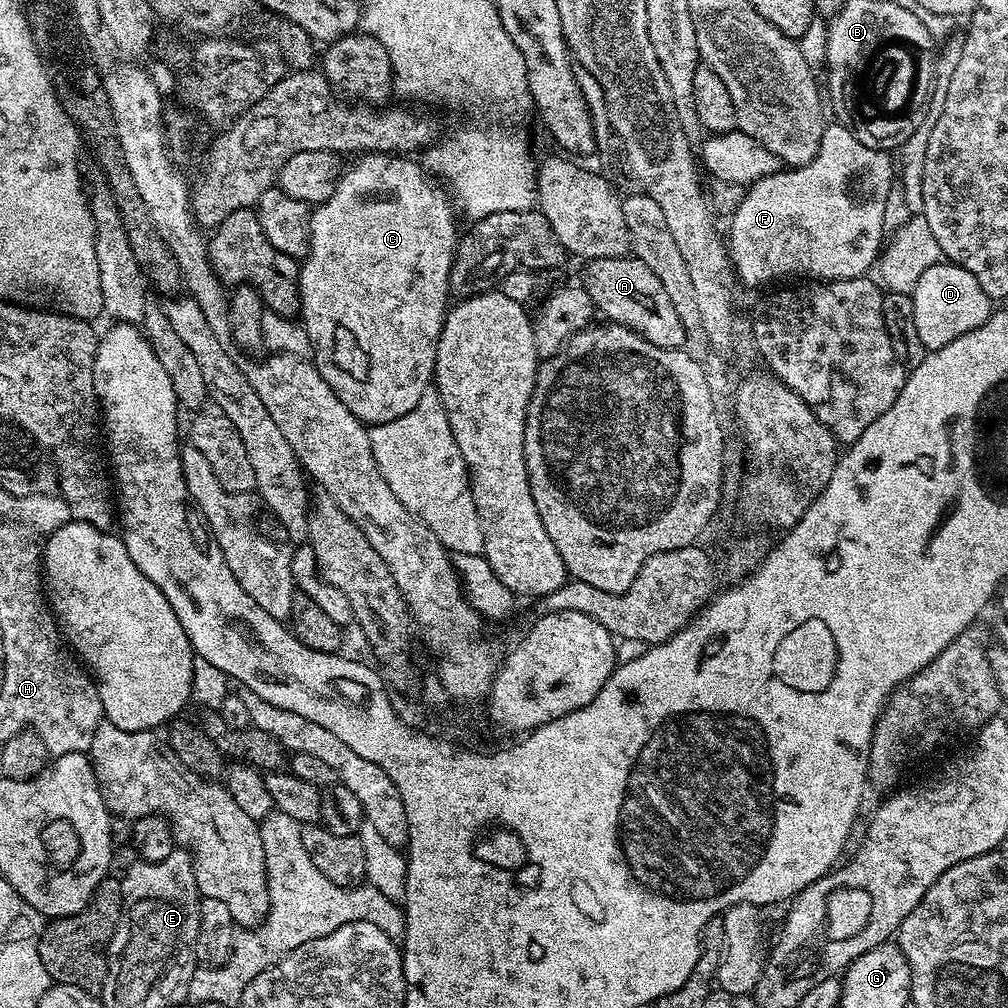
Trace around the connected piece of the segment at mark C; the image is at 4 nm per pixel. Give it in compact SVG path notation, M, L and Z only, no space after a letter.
M369 152L361 155L352 168L343 173L336 181L336 189L332 197L324 203L315 205L308 217L307 251L300 264L300 311L298 320L308 335L308 347L314 353L316 369L326 378L330 390L358 418L365 426L375 426L394 422L394 418L402 418L402 414L410 414L414 406L422 398L422 394L430 391L436 374L436 351L438 350L438 338L442 334L444 318L450 307L450 270L456 257L456 245L458 243L458 231L456 232L456 220L452 217L454 204L449 193L439 183L434 182L433 177L424 171L415 159L401 158L396 154L383 152Z

